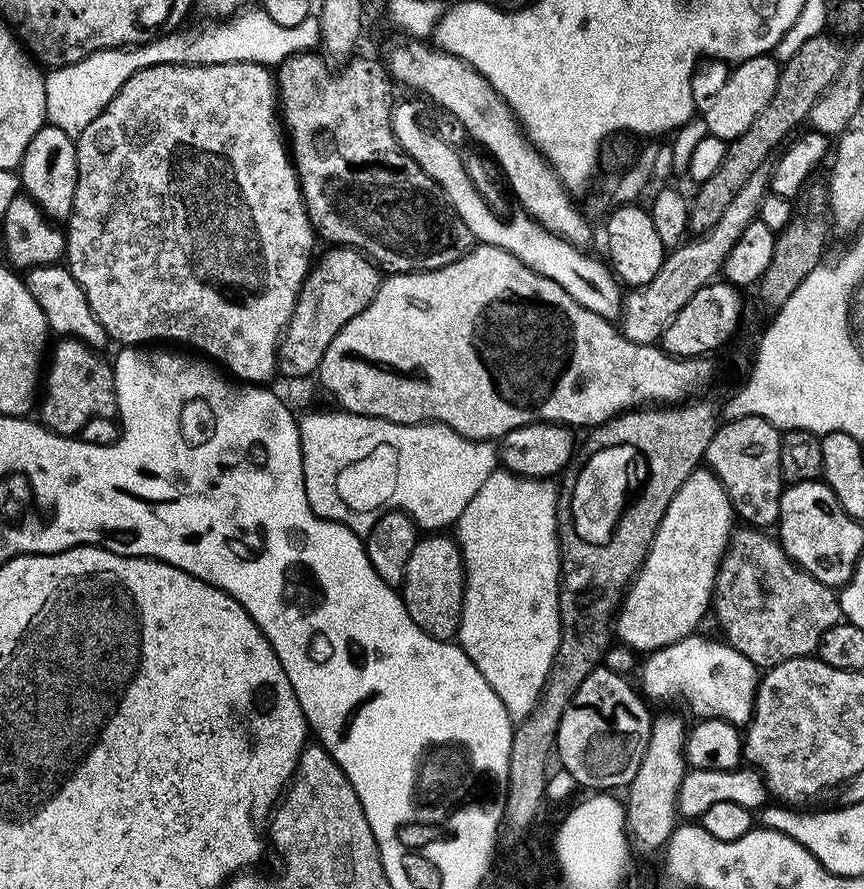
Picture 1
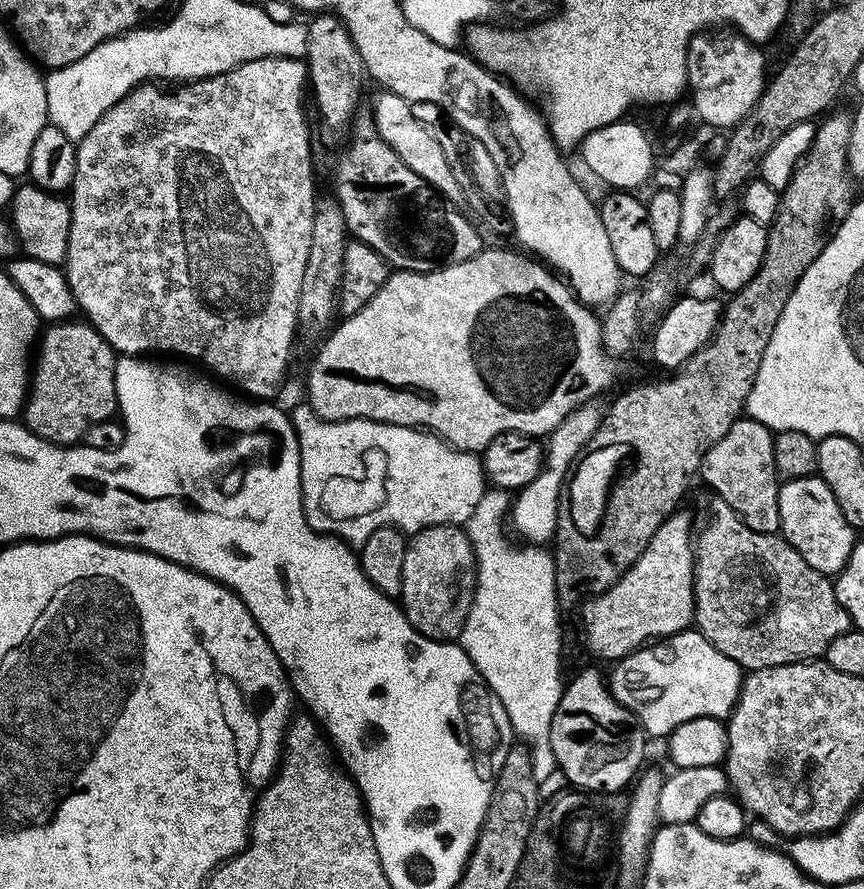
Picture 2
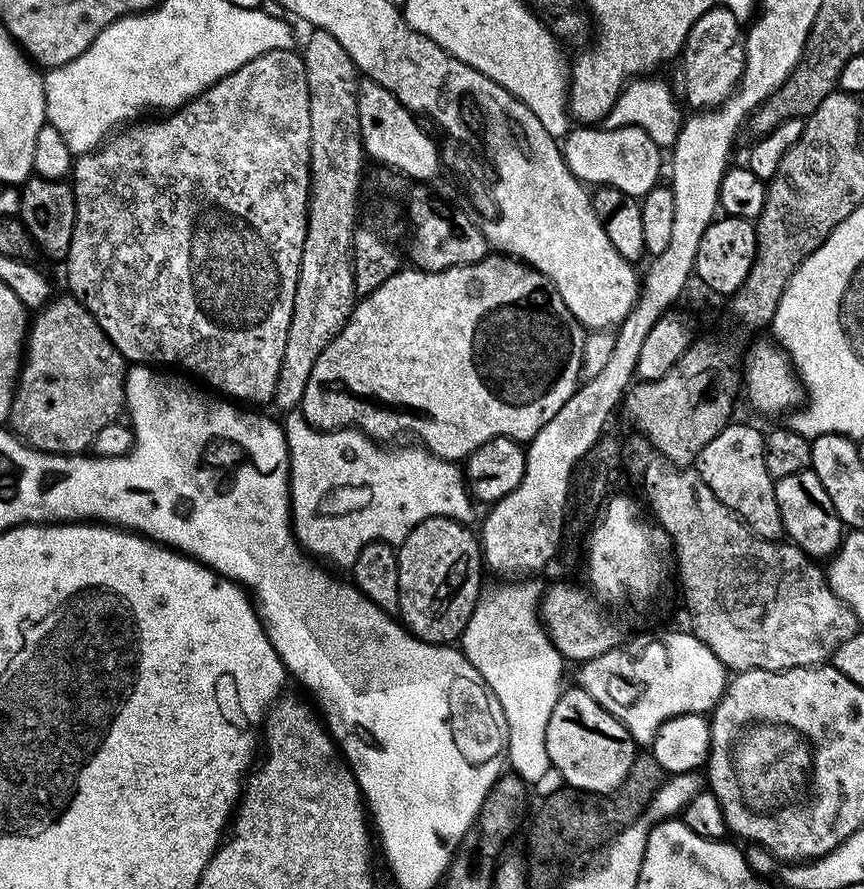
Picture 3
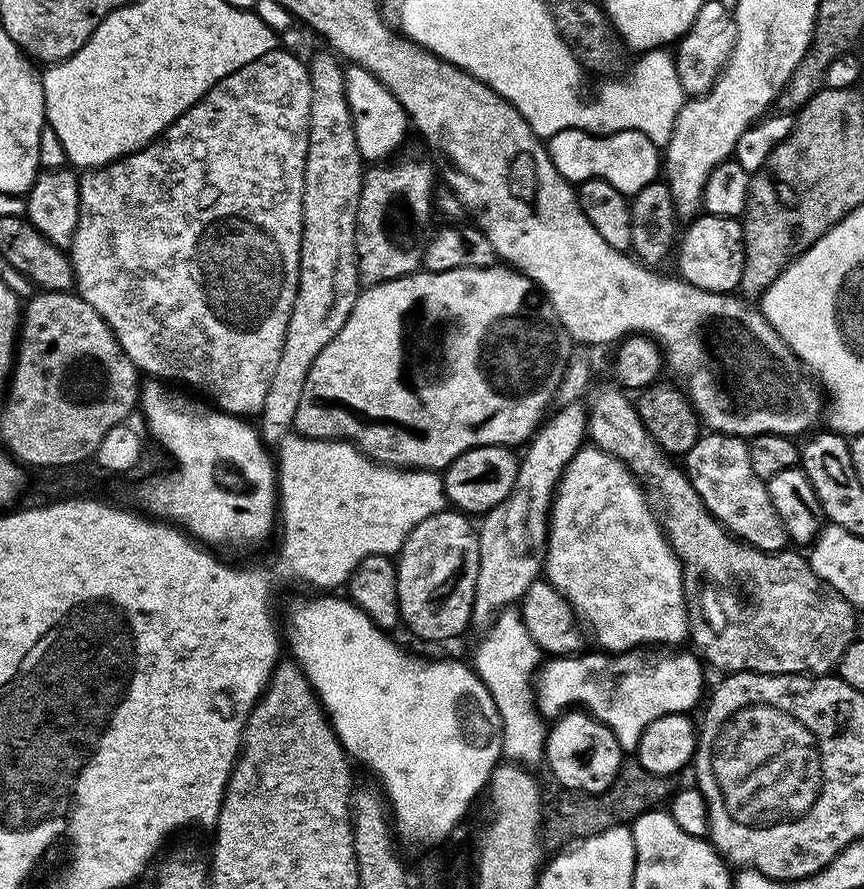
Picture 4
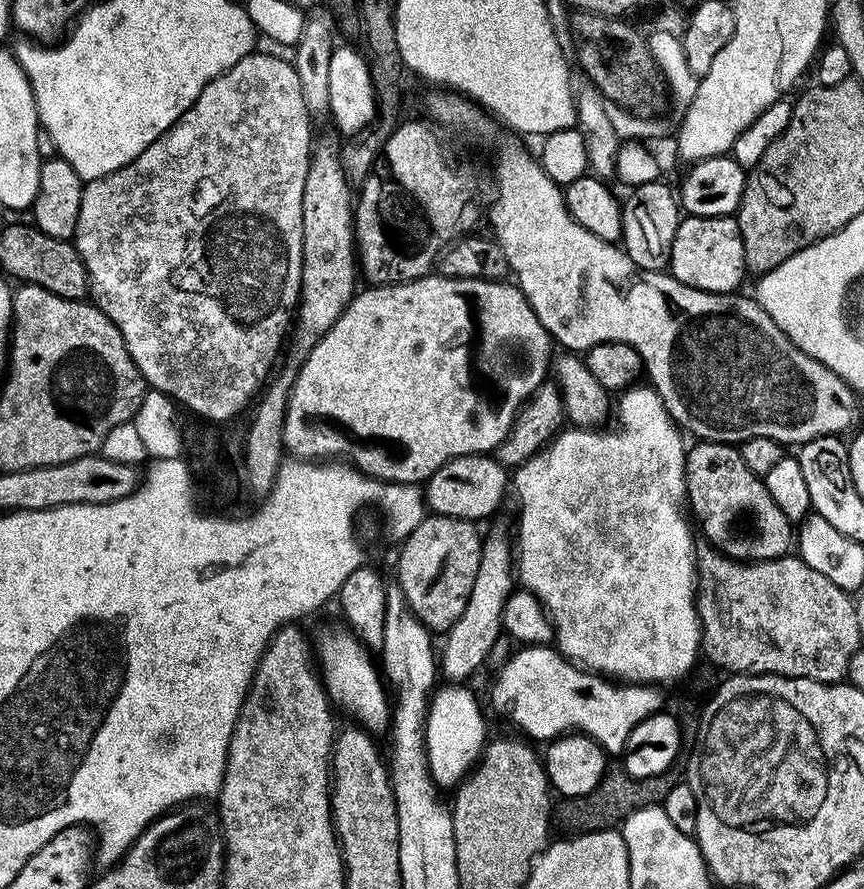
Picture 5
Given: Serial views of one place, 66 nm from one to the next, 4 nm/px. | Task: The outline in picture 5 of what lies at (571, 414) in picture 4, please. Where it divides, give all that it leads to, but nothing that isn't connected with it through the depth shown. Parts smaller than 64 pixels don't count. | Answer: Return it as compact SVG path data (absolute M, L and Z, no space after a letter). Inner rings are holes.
M485 535L482 540L482 558L480 559L480 569L478 575L474 577L474 590L470 590L470 602L466 602L466 610L462 610L462 618L458 618L458 622L454 622L454 626L450 626L447 630L446 635L443 637L444 640L444 652L442 648L442 655L438 660L438 668L442 673L443 679L448 682L468 682L468 679L483 666L488 660L488 655L492 652L492 647L499 642L500 636L502 637L502 625L504 622L504 603L507 602L509 594L514 591L514 548L508 545L508 540L504 536L488 536Z

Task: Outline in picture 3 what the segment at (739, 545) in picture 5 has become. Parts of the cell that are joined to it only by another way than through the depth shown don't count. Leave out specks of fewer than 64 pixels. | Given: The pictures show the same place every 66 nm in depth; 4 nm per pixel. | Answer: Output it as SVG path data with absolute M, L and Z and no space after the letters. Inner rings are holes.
M729 422L698 454L696 472L714 490L714 498L740 517L755 536L763 540L780 540L785 535L782 514L778 510L772 475L766 470L765 433L748 424Z

